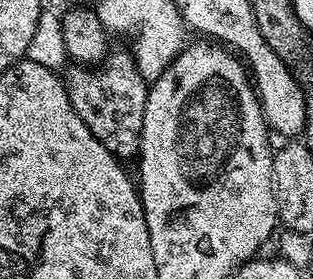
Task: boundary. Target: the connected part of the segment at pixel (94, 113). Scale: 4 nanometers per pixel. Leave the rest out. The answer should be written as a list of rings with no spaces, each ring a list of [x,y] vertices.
[[[111,51],[106,59],[97,66],[70,66],[72,68],[64,72],[66,93],[80,118],[84,118],[84,126],[100,138],[100,142],[111,154],[123,162],[133,161],[139,155],[142,147],[142,127],[144,126],[144,110],[146,109],[146,94],[148,82],[140,74],[138,63],[134,61],[129,51]]]

